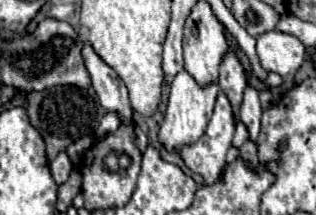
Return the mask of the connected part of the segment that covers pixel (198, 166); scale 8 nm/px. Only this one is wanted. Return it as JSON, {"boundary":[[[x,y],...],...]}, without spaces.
{"boundary":[[[218,93],[214,115],[208,123],[206,133],[190,147],[184,147],[180,151],[180,157],[184,159],[186,167],[198,175],[204,177],[206,185],[212,185],[218,181],[218,175],[224,169],[226,163],[226,151],[232,145],[234,137],[234,115],[232,107],[224,93]]]}

